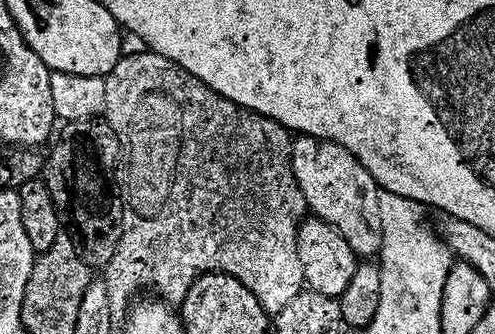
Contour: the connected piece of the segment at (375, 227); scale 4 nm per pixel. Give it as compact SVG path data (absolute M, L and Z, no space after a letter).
M299 136L291 150L291 165L305 194L308 209L318 219L333 226L349 242L360 258L375 258L383 251L383 227L381 226L381 191L379 183L341 146L332 140L318 140L312 136Z

